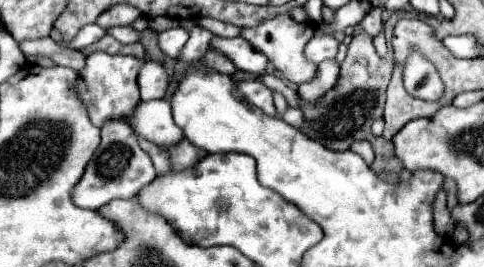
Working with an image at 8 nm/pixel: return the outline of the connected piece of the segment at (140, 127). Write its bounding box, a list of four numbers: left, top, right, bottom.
[129,99,183,145]

